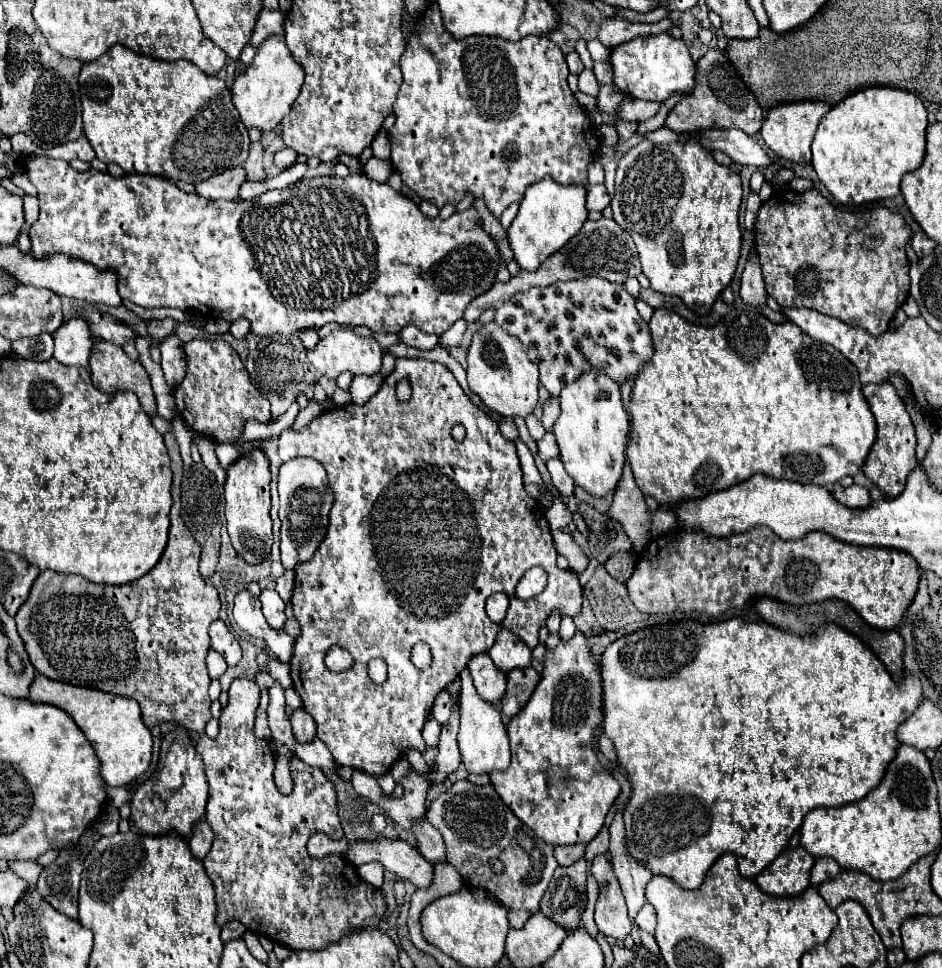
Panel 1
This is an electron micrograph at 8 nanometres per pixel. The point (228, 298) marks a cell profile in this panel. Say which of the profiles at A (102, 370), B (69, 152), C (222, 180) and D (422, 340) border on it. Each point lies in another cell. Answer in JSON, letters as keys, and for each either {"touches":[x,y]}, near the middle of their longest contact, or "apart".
{"A":"apart","B":{"touches":[56,157]},"C":{"touches":[214,200]},"D":{"touches":[419,329]}}

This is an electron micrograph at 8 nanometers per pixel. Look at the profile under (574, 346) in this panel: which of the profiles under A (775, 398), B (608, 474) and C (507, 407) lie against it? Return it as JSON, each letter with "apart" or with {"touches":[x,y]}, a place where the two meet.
{"A":{"touches":[651,348]},"B":{"touches":[584,371]},"C":{"touches":[523,345]}}

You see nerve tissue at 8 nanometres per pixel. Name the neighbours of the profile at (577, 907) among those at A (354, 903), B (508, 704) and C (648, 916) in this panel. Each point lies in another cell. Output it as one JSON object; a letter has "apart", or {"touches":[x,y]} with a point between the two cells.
{"A":"apart","B":"apart","C":"apart"}

